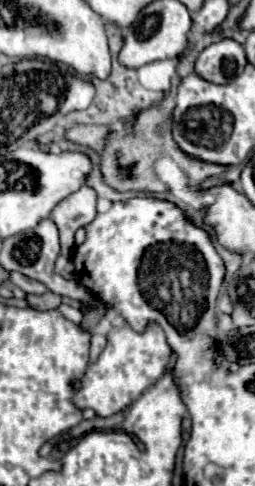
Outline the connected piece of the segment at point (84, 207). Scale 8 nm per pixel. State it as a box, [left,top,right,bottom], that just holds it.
[52,186,96,258]

